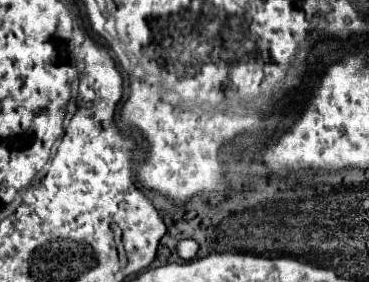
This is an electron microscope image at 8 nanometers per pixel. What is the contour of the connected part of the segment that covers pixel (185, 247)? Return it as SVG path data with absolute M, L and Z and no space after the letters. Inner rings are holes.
M180 240L176 250L178 250L178 256L182 260L192 260L196 256L196 252L198 252L198 244L194 240Z

